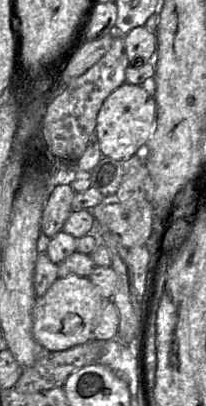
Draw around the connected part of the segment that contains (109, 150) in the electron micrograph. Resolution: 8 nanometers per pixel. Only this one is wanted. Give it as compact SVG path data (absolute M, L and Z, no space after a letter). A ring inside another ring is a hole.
M123 83L103 102L97 118L95 136L103 157L127 160L147 143L157 123L157 105L154 96L142 85Z

